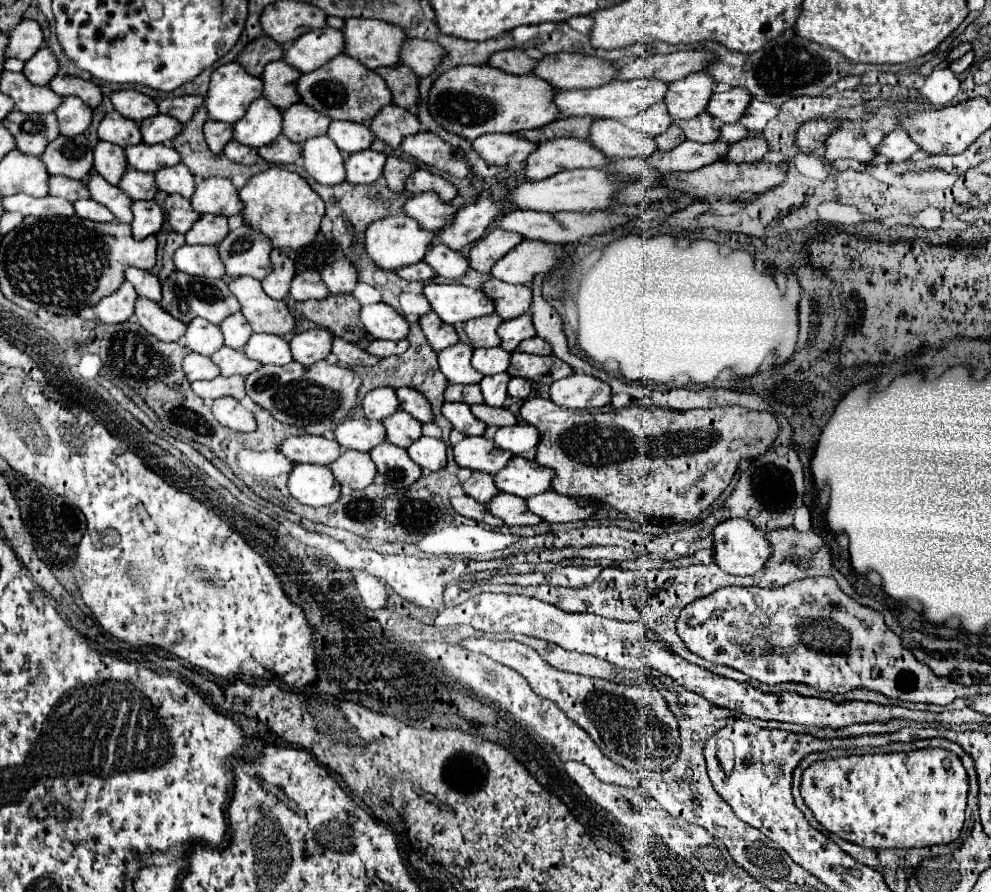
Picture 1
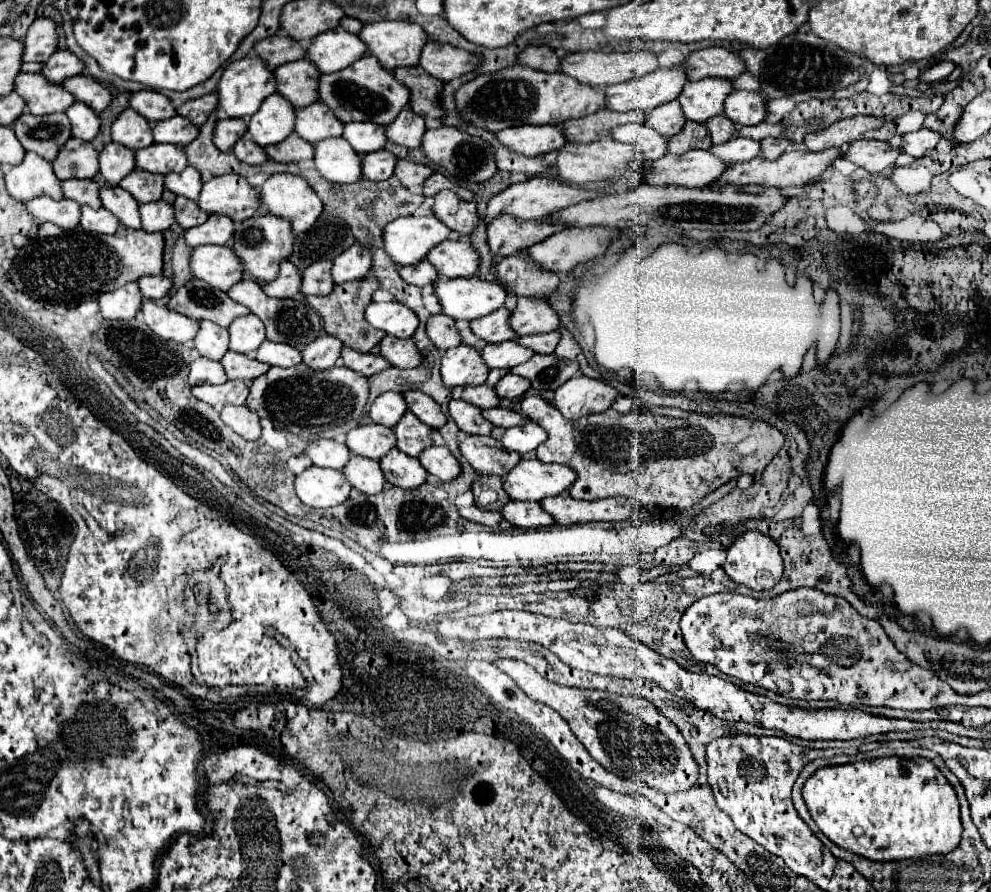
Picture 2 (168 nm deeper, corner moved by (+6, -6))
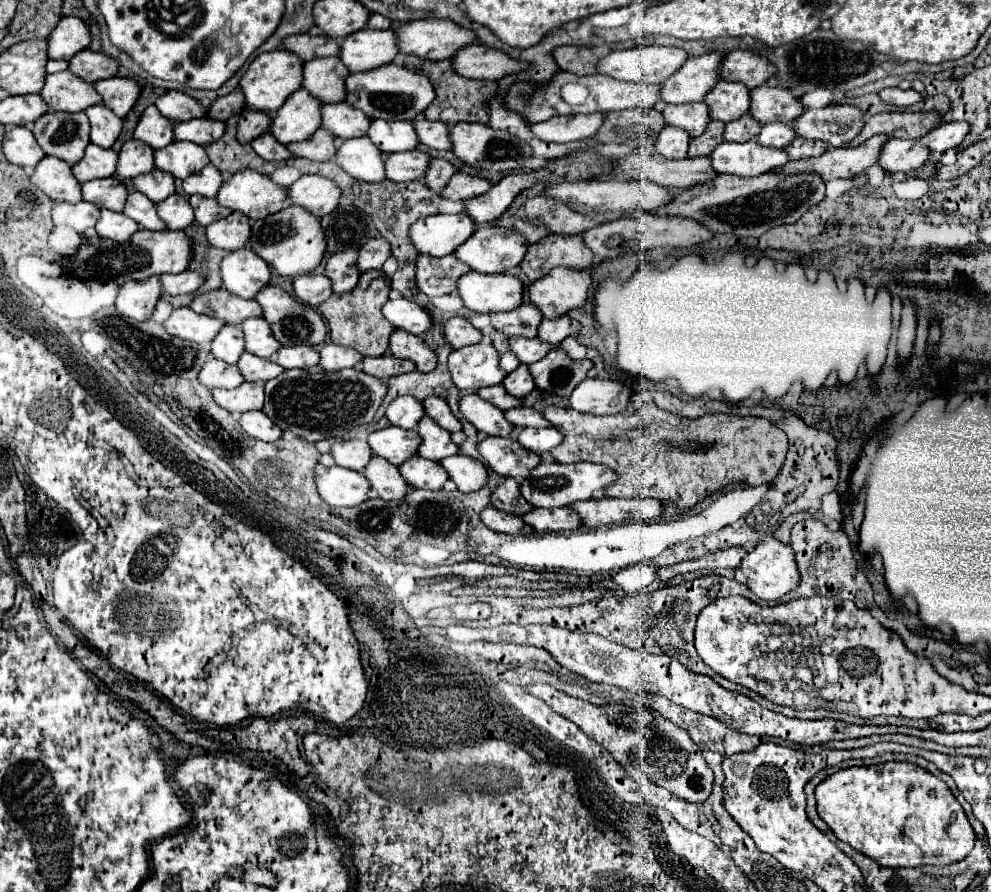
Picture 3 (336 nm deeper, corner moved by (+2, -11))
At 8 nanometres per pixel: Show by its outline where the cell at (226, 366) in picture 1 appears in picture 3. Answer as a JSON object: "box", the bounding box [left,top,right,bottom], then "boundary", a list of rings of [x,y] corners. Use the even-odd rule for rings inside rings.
{"box":[236,353,284,381],"boundary":[[[242,353],[240,361],[236,365],[238,365],[244,381],[252,381],[252,379],[256,379],[256,381],[268,381],[268,379],[278,377],[284,371],[274,361],[270,361],[270,359],[266,361],[262,357],[252,355],[252,353]]]}

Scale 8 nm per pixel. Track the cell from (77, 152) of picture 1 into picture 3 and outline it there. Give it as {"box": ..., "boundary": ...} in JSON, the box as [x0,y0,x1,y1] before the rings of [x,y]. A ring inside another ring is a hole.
{"box":[72,143,118,183],"boundary":[[[90,143],[86,147],[86,153],[80,159],[80,163],[72,165],[72,173],[80,183],[112,177],[116,171],[116,159],[118,159],[118,155],[112,149],[102,149],[98,145]]]}

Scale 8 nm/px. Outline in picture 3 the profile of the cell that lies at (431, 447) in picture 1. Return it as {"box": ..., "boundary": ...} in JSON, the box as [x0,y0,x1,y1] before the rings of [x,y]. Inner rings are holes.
{"box":[440,455,486,493],"boundary":[[[452,455],[440,461],[440,465],[446,469],[450,479],[456,483],[456,487],[464,493],[478,491],[486,483],[486,469],[480,461],[474,461],[466,455]]]}

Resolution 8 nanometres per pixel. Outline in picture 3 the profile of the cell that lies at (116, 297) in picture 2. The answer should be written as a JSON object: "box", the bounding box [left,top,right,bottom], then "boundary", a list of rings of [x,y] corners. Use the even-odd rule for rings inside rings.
{"box":[116,277,162,321],"boundary":[[[150,277],[150,279],[138,281],[138,283],[126,283],[118,291],[116,311],[124,317],[130,317],[136,321],[146,321],[146,319],[150,319],[160,295],[162,295],[162,291],[160,291],[158,277]]]}

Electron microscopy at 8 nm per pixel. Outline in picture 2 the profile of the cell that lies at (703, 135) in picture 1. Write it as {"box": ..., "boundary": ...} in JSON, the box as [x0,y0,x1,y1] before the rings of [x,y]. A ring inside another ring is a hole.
{"box":[706,114,738,144],"boundary":[[[722,114],[710,118],[710,120],[706,122],[706,126],[708,126],[710,134],[712,134],[712,142],[714,142],[714,144],[724,144],[724,142],[728,142],[730,138],[734,138],[734,136],[738,134],[736,124],[730,122],[730,118],[726,118],[726,116],[722,116]]]}

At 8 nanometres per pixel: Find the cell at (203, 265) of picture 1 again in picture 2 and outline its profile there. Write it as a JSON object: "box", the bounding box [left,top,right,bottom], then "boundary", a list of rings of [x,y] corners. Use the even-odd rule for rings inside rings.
{"box":[190,246,242,292],"boundary":[[[198,246],[190,258],[190,270],[196,278],[228,292],[242,280],[242,260],[228,246]]]}

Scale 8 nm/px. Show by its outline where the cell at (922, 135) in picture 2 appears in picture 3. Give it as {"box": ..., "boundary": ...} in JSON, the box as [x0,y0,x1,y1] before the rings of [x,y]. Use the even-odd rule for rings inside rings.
{"box":[926,123,970,153],"boundary":[[[942,123],[942,125],[934,127],[934,131],[930,131],[930,135],[926,135],[926,147],[930,151],[944,153],[950,147],[958,147],[962,143],[962,139],[966,137],[968,129],[970,129],[968,123]]]}

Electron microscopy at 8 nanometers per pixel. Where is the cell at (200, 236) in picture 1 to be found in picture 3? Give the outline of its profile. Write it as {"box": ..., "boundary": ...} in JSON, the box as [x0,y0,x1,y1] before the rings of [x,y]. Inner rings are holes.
{"box":[206,211,250,251],"boundary":[[[234,211],[228,217],[208,225],[206,227],[206,237],[208,237],[208,243],[212,247],[224,249],[224,251],[242,249],[246,245],[246,241],[250,239],[248,217]]]}

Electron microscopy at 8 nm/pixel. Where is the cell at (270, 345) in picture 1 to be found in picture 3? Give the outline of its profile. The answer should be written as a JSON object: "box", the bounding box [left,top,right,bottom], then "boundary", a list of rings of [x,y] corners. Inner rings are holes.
{"box":[272,345,320,369],"boundary":[[[298,345],[298,347],[282,347],[272,357],[272,361],[278,363],[280,367],[284,367],[284,369],[310,369],[310,367],[318,365],[320,355],[312,347]]]}

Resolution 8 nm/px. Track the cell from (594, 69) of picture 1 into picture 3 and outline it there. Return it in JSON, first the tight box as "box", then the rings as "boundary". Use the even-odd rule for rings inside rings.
{"box":[596,45,688,83],"boundary":[[[644,45],[626,51],[612,51],[596,63],[600,75],[614,77],[628,83],[662,83],[684,61],[688,53],[678,47]]]}

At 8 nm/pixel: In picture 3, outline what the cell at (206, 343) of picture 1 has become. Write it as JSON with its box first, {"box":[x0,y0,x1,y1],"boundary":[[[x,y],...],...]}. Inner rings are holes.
{"box":[210,325,244,363],"boundary":[[[224,325],[210,343],[210,353],[226,363],[236,363],[244,353],[244,335],[240,325]]]}

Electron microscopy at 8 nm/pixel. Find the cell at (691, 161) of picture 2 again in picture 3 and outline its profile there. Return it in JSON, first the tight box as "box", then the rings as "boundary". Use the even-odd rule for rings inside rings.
{"box":[712,141,788,177],"boundary":[[[756,141],[746,143],[720,143],[712,153],[712,167],[716,175],[728,173],[738,177],[756,177],[780,167],[788,161],[784,149],[760,147]]]}

